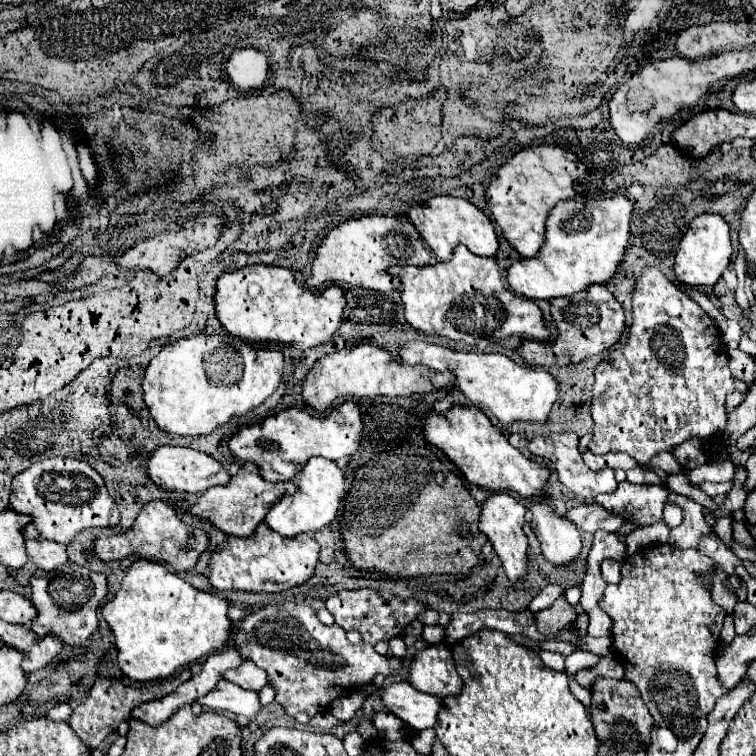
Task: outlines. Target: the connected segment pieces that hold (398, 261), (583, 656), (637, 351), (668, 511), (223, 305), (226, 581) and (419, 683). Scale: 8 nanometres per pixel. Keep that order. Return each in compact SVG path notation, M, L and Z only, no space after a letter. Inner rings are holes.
M361 216L361 218L349 218L345 222L341 222L339 226L335 226L317 246L315 252L315 260L311 264L311 276L307 278L307 284L311 288L319 288L323 284L351 284L351 286L361 286L361 288L369 288L369 290L377 290L377 292L389 292L399 288L399 278L397 276L389 276L387 268L391 266L427 266L427 264L435 264L437 258L433 256L433 252L429 252L427 244L423 244L419 232L415 230L415 226L411 226L411 222L401 220L397 216Z
M577 650L577 652L573 652L573 654L567 656L565 668L567 668L567 674L575 674L575 672L579 672L583 668L593 668L597 662L599 662L599 656L597 654Z
M643 268L633 290L633 322L627 340L615 348L595 368L593 386L593 440L589 450L595 454L625 452L639 464L649 462L659 452L671 452L693 436L713 438L719 436L727 424L725 396L735 390L733 374L729 370L727 352L721 344L717 324L701 310L699 304L679 292L667 276L655 268Z
M667 504L663 510L663 522L669 528L675 528L683 522L683 508L679 508L679 504Z
M265 264L223 272L217 278L213 302L215 316L229 334L247 342L291 344L297 350L309 350L329 342L333 332L341 326L345 308L341 288L329 286L325 290L311 292L309 288L295 284L291 270Z
M265 522L255 528L249 538L227 538L209 558L209 584L217 590L245 592L283 592L303 584L315 572L319 562L319 544L309 534L285 538L271 530Z
M433 644L417 652L409 666L407 682L419 692L439 698L455 696L463 688L451 658L451 650L445 644Z

